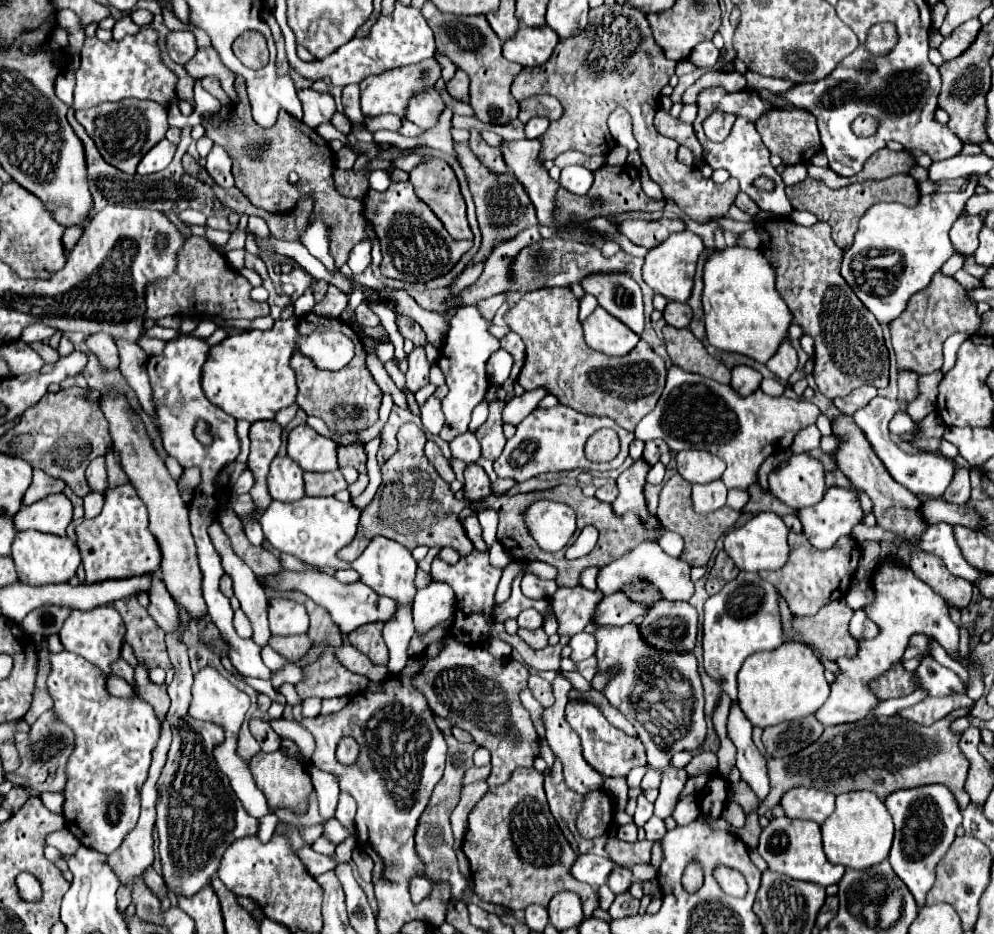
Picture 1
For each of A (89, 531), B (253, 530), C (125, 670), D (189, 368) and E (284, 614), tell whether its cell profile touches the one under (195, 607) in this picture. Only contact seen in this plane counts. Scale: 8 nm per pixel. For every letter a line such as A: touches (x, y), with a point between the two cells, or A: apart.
A: touches (148, 522)
B: apart
C: apart
D: touches (197, 559)
E: apart

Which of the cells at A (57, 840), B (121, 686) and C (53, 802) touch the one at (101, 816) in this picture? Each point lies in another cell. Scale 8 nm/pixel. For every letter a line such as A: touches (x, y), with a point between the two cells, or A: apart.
A: touches (73, 835)
B: touches (115, 695)
C: touches (62, 803)

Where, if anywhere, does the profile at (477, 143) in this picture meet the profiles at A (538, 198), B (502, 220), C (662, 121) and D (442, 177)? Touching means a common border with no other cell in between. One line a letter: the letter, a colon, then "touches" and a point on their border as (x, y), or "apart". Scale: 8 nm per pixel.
A: touches (504, 159)
B: touches (481, 162)
C: apart
D: apart

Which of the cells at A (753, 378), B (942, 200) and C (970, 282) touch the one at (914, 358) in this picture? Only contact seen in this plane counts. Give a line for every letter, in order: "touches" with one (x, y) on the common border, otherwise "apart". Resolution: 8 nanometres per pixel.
A: apart
B: touches (912, 295)
C: touches (959, 283)

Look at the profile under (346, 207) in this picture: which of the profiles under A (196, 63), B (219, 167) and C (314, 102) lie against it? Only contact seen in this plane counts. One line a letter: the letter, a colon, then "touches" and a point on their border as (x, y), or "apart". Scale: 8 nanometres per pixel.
A: touches (236, 92)
B: touches (230, 160)
C: touches (308, 125)

